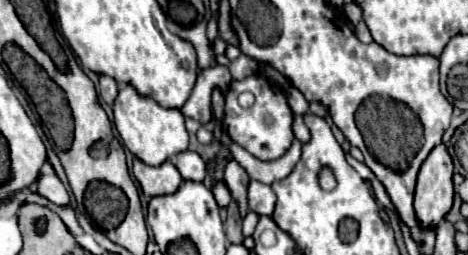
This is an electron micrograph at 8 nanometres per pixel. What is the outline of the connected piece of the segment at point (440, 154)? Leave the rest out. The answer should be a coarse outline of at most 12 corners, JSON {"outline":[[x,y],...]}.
{"outline":[[438,145],[420,167],[414,195],[424,231],[452,207],[452,159]]}

